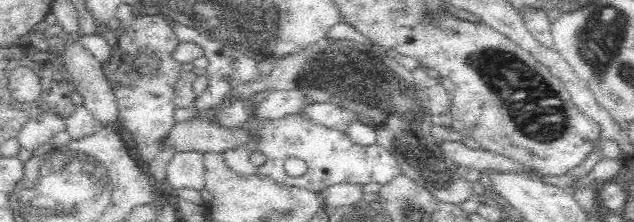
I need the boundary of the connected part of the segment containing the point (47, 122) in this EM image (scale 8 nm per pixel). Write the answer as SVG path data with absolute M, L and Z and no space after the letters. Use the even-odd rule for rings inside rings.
M45 112L31 118L19 132L17 139L22 149L38 150L53 142L54 136L66 132L66 118L57 112Z

